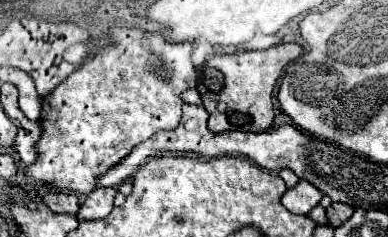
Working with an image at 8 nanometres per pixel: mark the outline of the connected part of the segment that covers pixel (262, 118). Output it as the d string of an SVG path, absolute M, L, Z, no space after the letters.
M280 43L276 47L270 47L270 49L264 49L264 51L252 51L252 59L238 59L238 53L226 53L226 55L216 55L214 59L214 65L224 73L224 91L220 91L218 95L210 93L204 85L198 85L198 93L204 101L204 107L206 111L210 113L210 119L208 119L208 127L214 131L214 133L222 133L222 131L254 131L254 133L262 133L266 131L270 125L272 125L272 119L274 119L274 105L272 105L272 91L274 91L274 85L278 81L278 77L281 76L283 68L290 62L296 60L296 57L302 53L302 47L300 45L294 45L294 43Z

